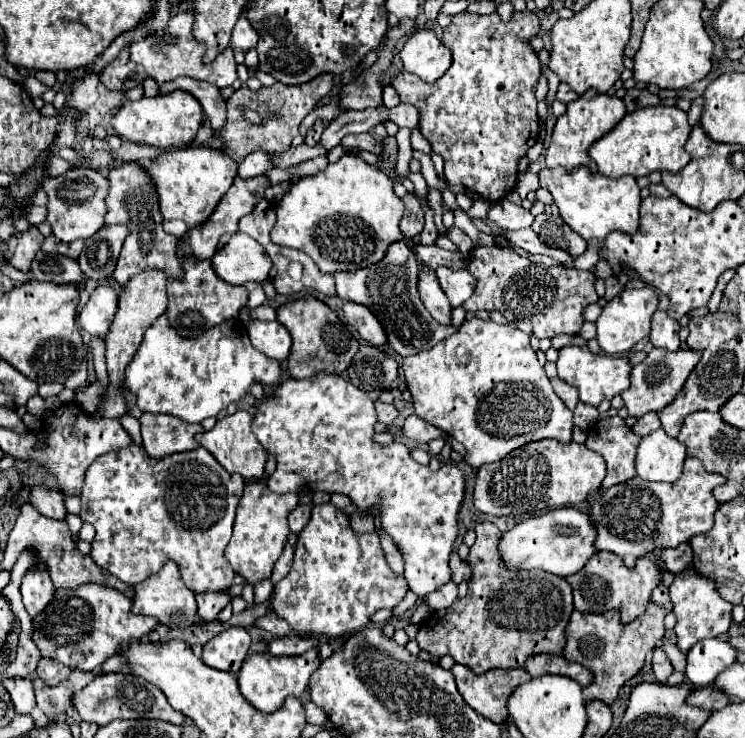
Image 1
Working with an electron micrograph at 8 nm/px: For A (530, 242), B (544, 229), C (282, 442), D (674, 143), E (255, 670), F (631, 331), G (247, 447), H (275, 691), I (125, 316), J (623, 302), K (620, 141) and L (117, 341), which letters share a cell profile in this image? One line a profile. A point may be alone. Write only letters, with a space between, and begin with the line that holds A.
A
B
C
D K
E H
F J
G
I L

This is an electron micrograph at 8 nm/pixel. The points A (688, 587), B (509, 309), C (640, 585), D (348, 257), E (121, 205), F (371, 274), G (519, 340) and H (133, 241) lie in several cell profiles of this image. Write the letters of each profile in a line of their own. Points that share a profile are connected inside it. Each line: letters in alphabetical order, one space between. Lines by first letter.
A
B
C
D
E H
F
G

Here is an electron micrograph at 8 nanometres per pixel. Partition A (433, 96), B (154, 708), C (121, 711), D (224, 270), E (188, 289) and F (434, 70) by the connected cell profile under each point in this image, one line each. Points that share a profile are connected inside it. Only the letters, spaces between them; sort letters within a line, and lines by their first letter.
A
B C
D
E
F

